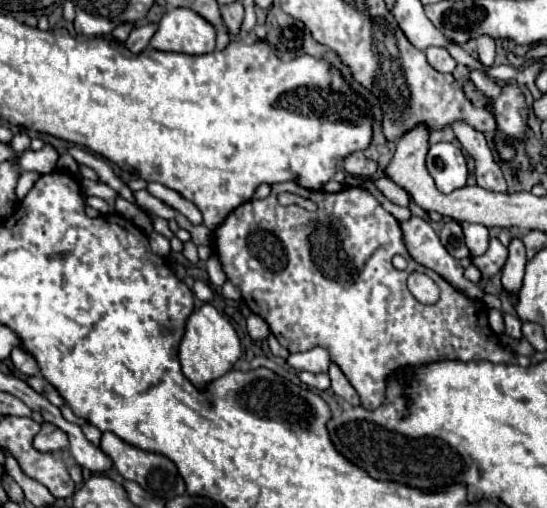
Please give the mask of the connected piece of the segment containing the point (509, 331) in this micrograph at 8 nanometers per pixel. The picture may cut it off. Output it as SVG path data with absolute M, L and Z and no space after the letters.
M505 315L503 319L505 319L505 335L515 339L515 341L519 341L523 337L523 333L521 333L521 319L515 317L515 315Z

